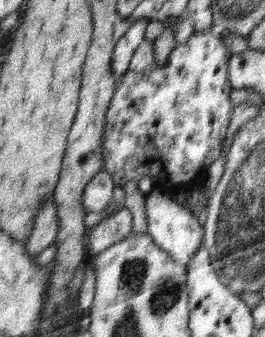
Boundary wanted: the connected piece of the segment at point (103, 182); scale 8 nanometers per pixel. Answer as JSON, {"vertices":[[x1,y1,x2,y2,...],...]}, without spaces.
{"vertices":[[101,169,84,187,82,205,86,211,109,213,114,193,113,178,108,171]]}

